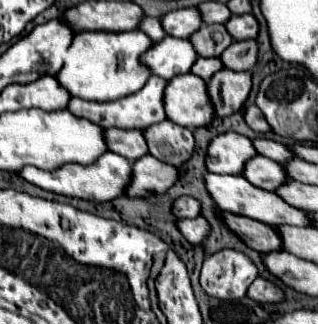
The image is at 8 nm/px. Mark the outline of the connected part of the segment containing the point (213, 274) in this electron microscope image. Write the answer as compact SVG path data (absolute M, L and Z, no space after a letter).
M219 250L205 258L201 268L201 286L219 300L239 300L257 278L257 266L239 250Z

